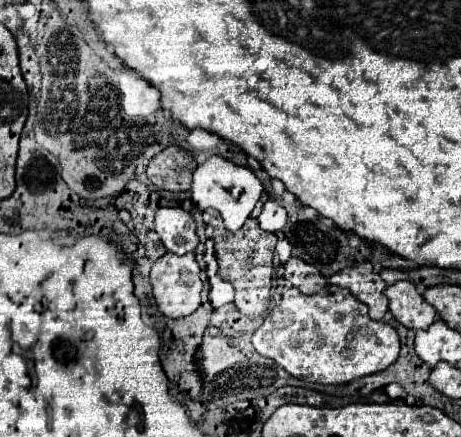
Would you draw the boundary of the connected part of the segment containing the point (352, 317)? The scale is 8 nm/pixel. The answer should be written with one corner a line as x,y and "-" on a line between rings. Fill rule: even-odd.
327,285
315,295
303,295
295,287
283,291
283,299
253,333
253,347
259,355
273,359
289,375
323,385
345,385
353,379
385,371
399,357
397,331
369,319
367,307
349,291

